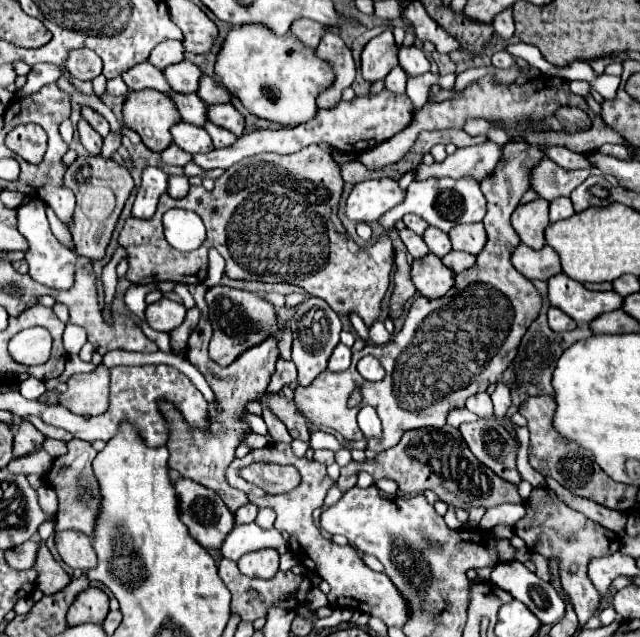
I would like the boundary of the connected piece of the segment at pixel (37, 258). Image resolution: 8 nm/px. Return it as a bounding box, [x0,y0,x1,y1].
[17,198,77,290]

